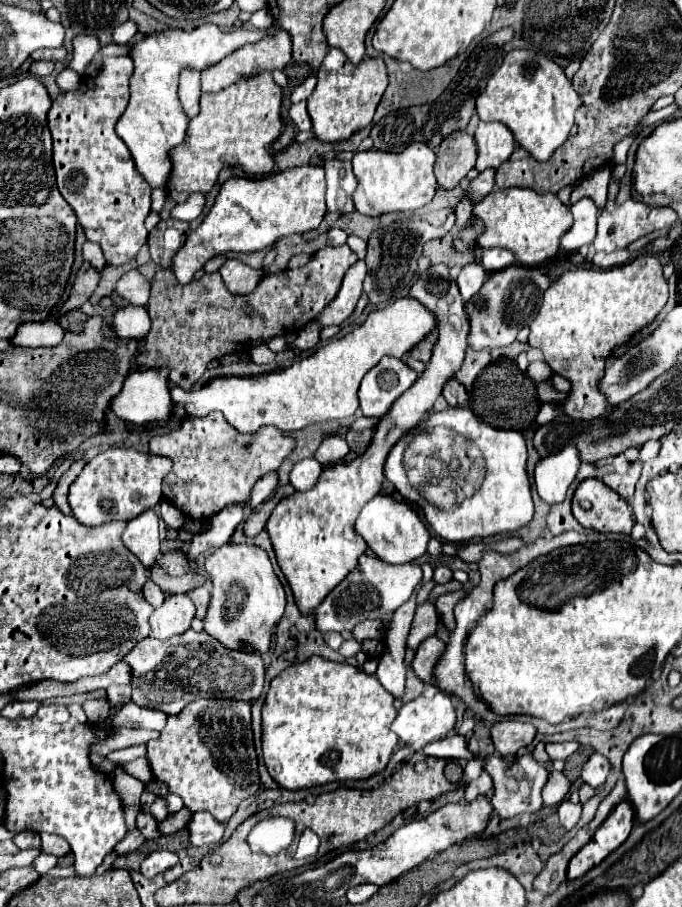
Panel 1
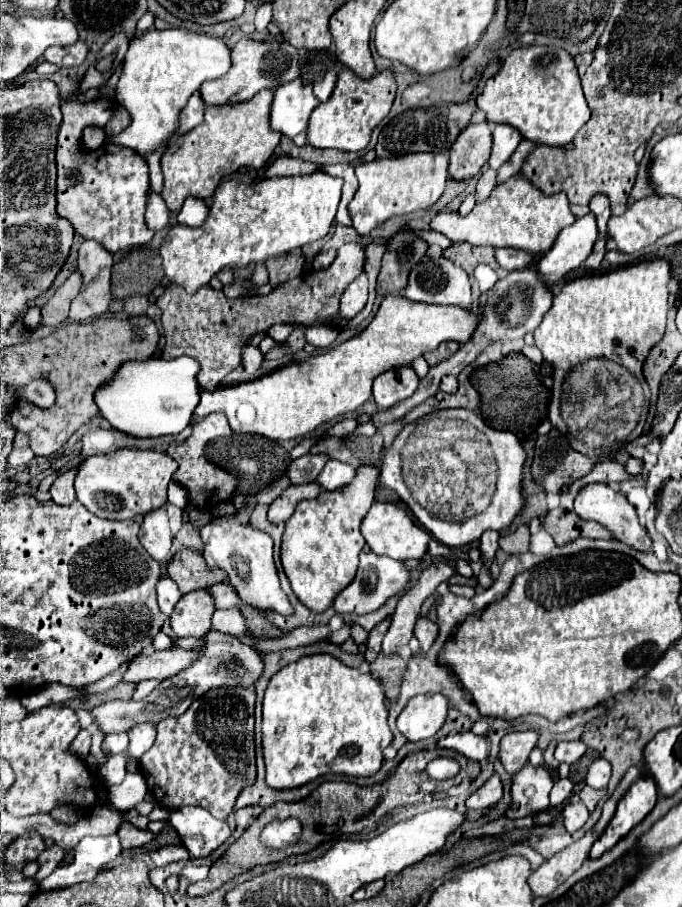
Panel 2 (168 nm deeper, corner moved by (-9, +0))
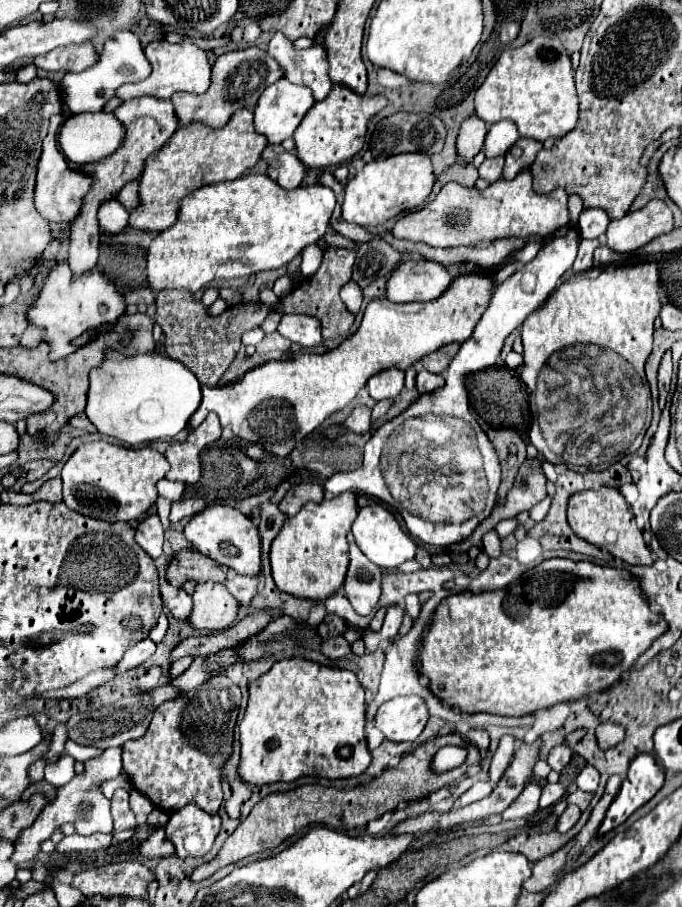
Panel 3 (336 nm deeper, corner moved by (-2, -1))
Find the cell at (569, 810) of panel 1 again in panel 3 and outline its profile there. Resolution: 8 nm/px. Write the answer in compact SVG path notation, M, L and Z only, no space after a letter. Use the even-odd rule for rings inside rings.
M569 804L567 808L565 808L565 812L557 818L557 830L559 832L567 832L567 830L571 830L573 828L573 824L579 820L579 816L581 816L581 810L579 810L579 806L573 806L573 804Z

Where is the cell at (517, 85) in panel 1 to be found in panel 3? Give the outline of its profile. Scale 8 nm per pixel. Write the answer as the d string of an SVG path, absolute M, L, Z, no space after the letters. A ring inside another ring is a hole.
M537 36L519 48L507 48L491 72L487 74L485 82L479 86L475 94L475 114L485 120L487 124L495 124L499 120L513 120L521 136L547 140L547 138L561 138L575 126L577 122L577 94L573 84L573 68L567 50L563 48L561 40L555 36Z

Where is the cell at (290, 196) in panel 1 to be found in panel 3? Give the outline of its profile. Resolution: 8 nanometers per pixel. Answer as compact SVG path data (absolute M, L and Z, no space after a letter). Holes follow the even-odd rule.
M247 174L231 182L201 186L179 202L177 222L151 242L147 250L149 288L153 290L153 294L165 288L181 288L195 294L209 286L213 280L231 280L287 266L305 246L315 244L323 238L333 208L335 194L331 188L321 184L283 190L269 176Z

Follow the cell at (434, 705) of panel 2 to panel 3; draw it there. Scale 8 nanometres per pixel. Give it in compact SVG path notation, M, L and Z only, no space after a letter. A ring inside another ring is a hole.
M401 696L401 698L387 700L385 704L379 706L379 710L375 714L376 728L381 731L384 740L387 739L391 742L413 742L425 728L427 720L429 720L427 706L423 706L423 700L415 698L415 696Z

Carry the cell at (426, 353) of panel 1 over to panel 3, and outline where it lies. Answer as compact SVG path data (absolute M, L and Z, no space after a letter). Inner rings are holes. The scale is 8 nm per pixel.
M445 346L445 348L439 348L439 350L431 352L427 358L421 360L421 364L423 364L425 370L429 370L433 374L443 374L447 370L451 358L453 358L451 354L453 354L453 350L449 346Z

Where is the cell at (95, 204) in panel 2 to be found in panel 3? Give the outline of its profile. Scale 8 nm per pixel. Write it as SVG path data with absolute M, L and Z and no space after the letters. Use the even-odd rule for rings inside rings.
M63 114L51 116L49 120L49 132L43 140L43 150L39 156L39 164L37 164L37 178L35 178L35 208L37 212L49 220L49 222L73 222L75 214L79 214L79 206L83 202L83 196L87 194L87 190L91 190L91 178L87 174L69 170L59 146L57 146L57 130L59 126L63 126Z

